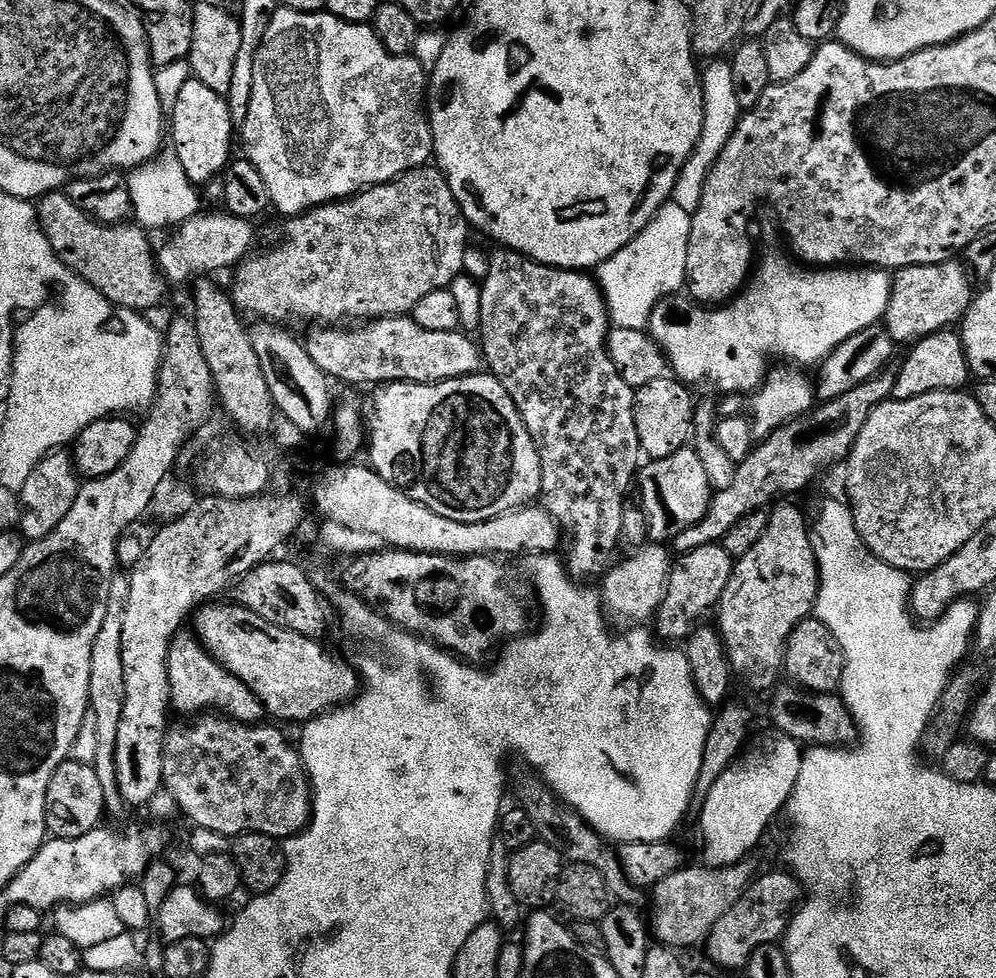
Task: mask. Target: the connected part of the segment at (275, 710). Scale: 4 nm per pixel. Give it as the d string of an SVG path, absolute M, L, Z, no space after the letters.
M209 602L195 613L195 635L226 671L254 693L273 721L293 720L300 726L349 703L357 695L357 669L335 660L321 641L274 626L274 622L258 618L258 614L238 603L220 603L224 602Z

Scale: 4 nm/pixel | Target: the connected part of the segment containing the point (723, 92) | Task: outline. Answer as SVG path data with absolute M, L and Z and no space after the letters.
M716 58L702 72L704 82L704 117L702 118L702 138L698 138L698 146L690 154L690 158L682 166L680 177L672 191L671 199L682 209L694 213L702 202L702 190L706 186L706 178L710 170L714 170L714 162L718 162L718 154L726 150L726 142L730 142L730 134L738 126L742 109L734 91L734 74L732 65L727 59Z

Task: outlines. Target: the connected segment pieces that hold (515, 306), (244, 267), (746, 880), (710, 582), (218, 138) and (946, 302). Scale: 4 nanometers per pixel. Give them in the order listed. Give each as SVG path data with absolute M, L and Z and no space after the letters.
M496 250L492 261L488 264L488 273L484 276L484 285L480 288L480 336L478 343L483 351L487 367L491 375L500 379L502 386L514 398L514 406L524 419L526 430L530 430L532 441L540 449L540 465L542 466L542 486L540 496L542 507L552 515L553 520L562 529L562 560L573 573L581 572L584 576L599 577L609 567L608 559L616 547L621 547L624 534L624 510L628 491L633 491L634 481L638 476L638 469L642 464L642 453L640 451L640 439L634 422L634 406L636 405L636 394L630 385L626 384L622 372L618 370L611 360L608 352L608 335L610 331L609 311L604 293L599 283L592 280L587 271L574 268L552 268L548 264L539 264L537 260L531 260L521 252L511 250Z
M425 166L423 168L412 168L409 172L404 172L398 178L394 178L390 182L385 184L375 184L372 188L366 188L363 192L355 195L349 196L346 200L334 200L331 204L320 204L316 208L311 208L309 212L301 212L298 216L293 216L291 218L285 219L284 224L284 237L280 240L280 245L277 248L268 248L265 252L257 251L255 254L248 257L246 260L240 261L238 267L235 269L234 275L236 277L232 280L232 288L230 287L230 295L232 297L233 303L240 310L245 317L251 318L251 316L256 316L252 318L259 318L264 322L286 322L284 320L316 320L312 322L319 322L324 326L340 326L345 322L367 322L370 320L381 320L387 316L406 316L409 315L413 310L414 306L418 306L418 302L422 302L422 298L426 298L426 294L434 294L440 288L448 288L451 285L451 280L459 274L464 268L464 255L468 252L468 232L470 233L470 225L468 220L462 214L462 210L458 206L458 202L454 198L454 194L450 190L448 185L448 180L445 178L443 172L440 171L439 167L436 166Z
M741 862L732 864L729 868L710 868L707 866L699 866L700 868L691 868L685 866L677 870L674 874L670 874L670 878L662 878L662 882L658 882L658 886L651 889L652 896L652 922L650 918L650 932L653 937L656 936L661 945L667 946L673 950L681 950L680 948L692 948L695 944L703 945L707 941L708 935L714 930L714 926L718 926L718 918L722 918L722 914L726 914L735 904L743 898L745 892L748 891L753 883L751 863Z
M723 543L716 544L700 544L697 548L692 548L684 557L677 559L672 566L672 573L668 579L668 589L664 595L664 601L658 613L658 621L660 620L660 630L664 634L663 639L672 642L675 636L687 638L696 631L700 620L708 611L715 609L719 605L722 594L726 590L726 586L730 586L730 578L732 577L732 569L734 567L734 558L724 549Z
M189 78L178 94L178 102L174 102L170 109L170 140L178 154L178 162L182 162L182 170L186 170L186 178L190 178L194 185L207 186L213 183L233 159L232 112L228 109L228 102L225 97L214 94L210 86L202 86L200 80Z
M956 258L944 264L899 269L892 276L892 293L884 311L883 327L888 329L897 346L911 346L930 334L959 325L972 305L974 287L971 279L969 269Z

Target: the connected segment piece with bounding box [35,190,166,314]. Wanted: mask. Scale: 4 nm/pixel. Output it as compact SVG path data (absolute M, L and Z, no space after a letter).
M67 191L45 192L39 197L40 204L35 205L36 218L40 229L46 234L56 257L71 272L77 272L90 286L94 286L111 304L117 308L130 308L133 312L147 313L147 308L156 308L164 300L165 281L160 275L158 256L154 244L148 241L149 233L132 222L105 226L86 215L78 205L68 197Z

